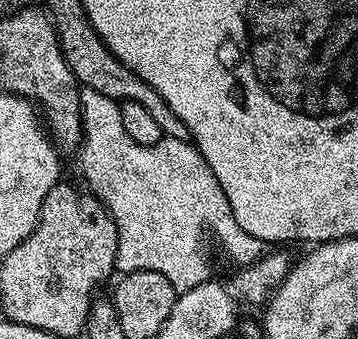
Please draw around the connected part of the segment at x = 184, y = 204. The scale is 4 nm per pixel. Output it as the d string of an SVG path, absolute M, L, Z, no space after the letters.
M89 86L81 87L80 111L84 126L80 146L82 170L92 196L103 202L118 228L116 266L121 273L159 272L170 280L171 286L178 294L209 281L213 275L206 246L206 228L209 224L224 245L227 254L236 262L235 265L252 265L264 257L267 243L243 231L238 220L234 219L222 186L218 184L217 177L194 142L182 136L163 135L156 144L140 144L126 131L119 102L115 98L103 96Z

